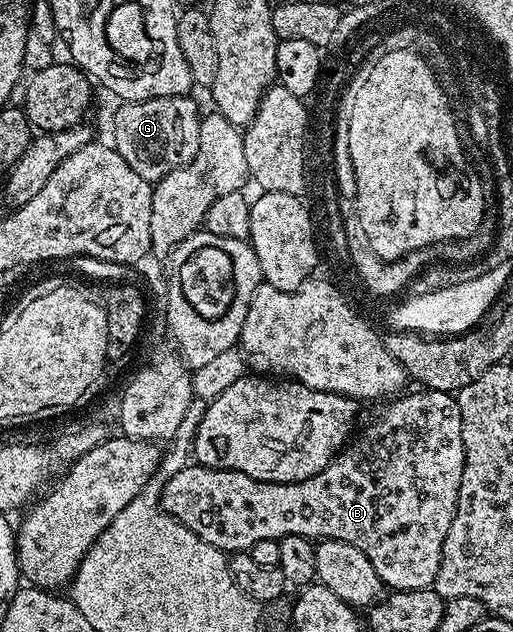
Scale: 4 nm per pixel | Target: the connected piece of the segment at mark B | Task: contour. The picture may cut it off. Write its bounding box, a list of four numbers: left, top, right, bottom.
[159,388,465,590]

